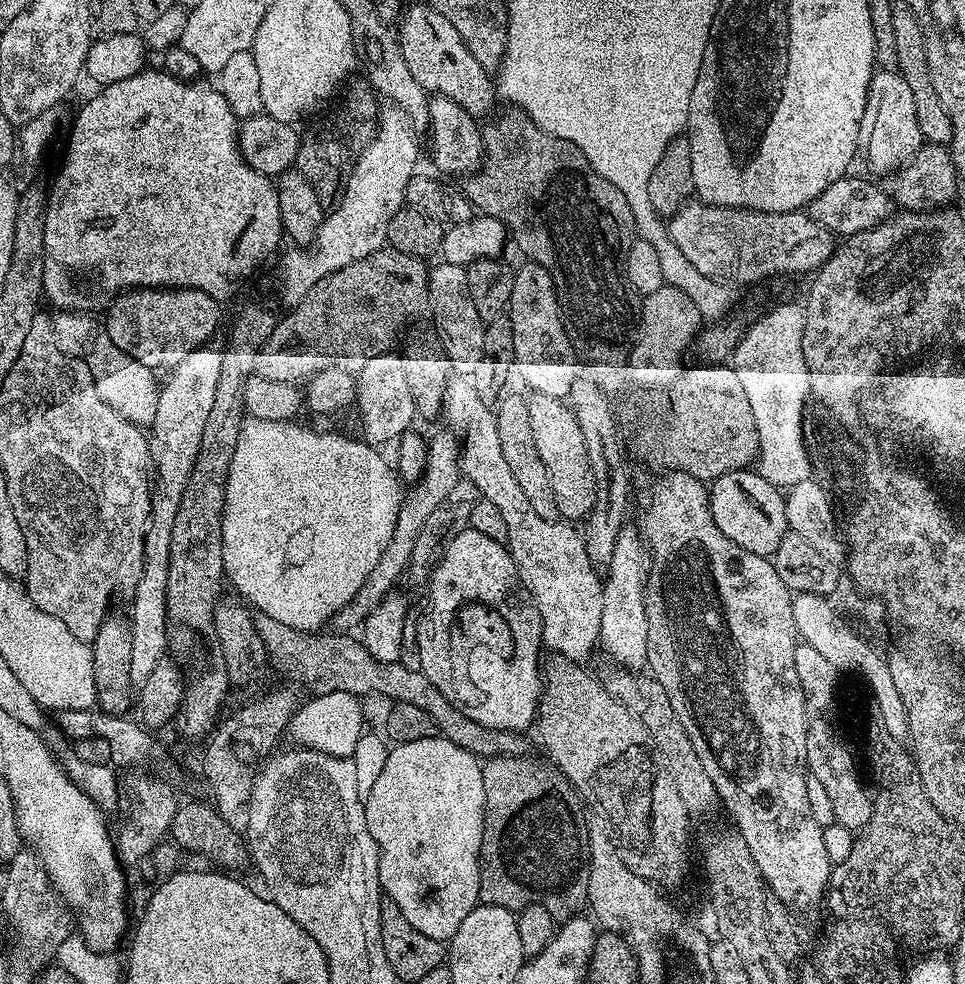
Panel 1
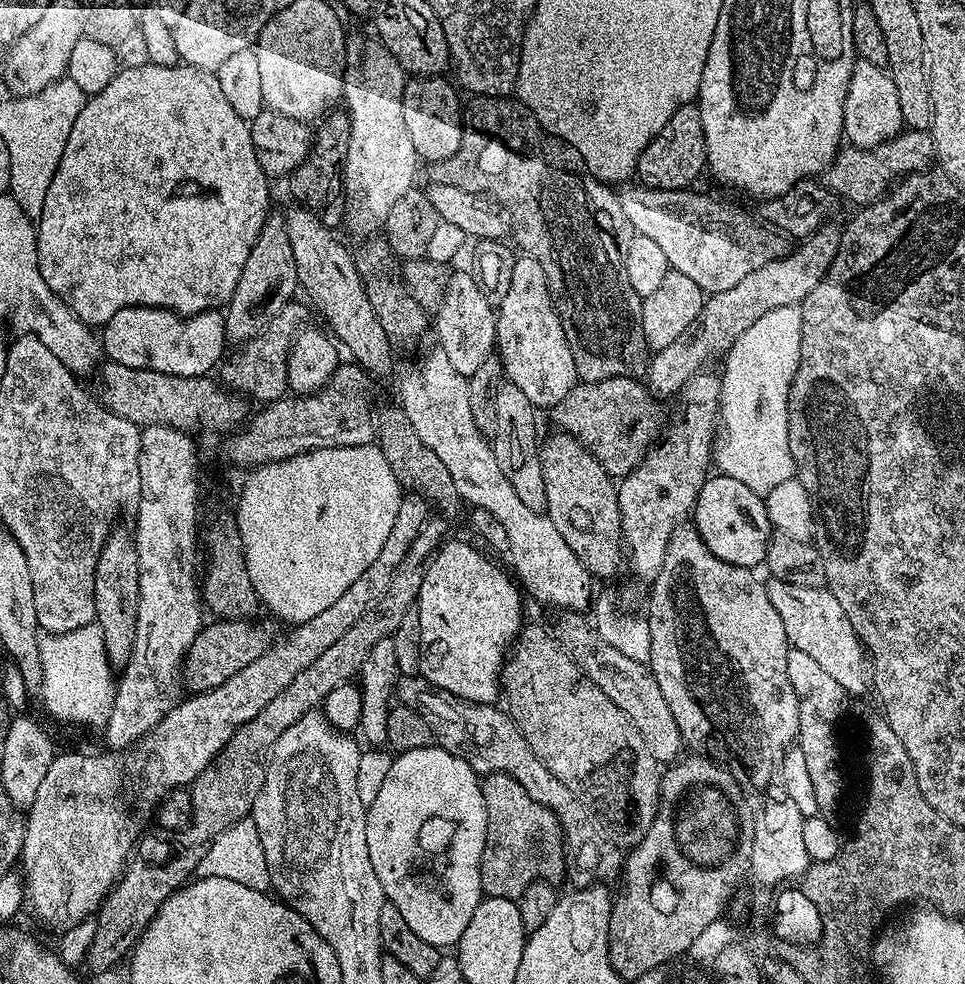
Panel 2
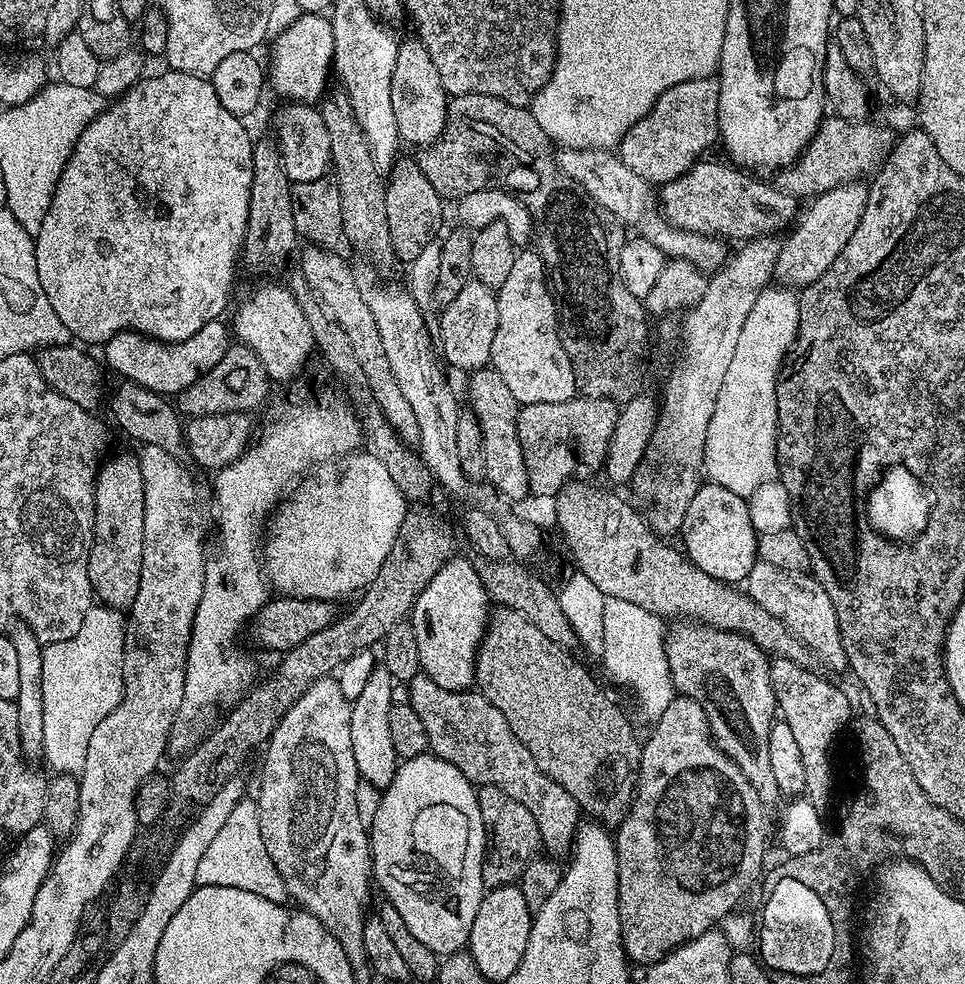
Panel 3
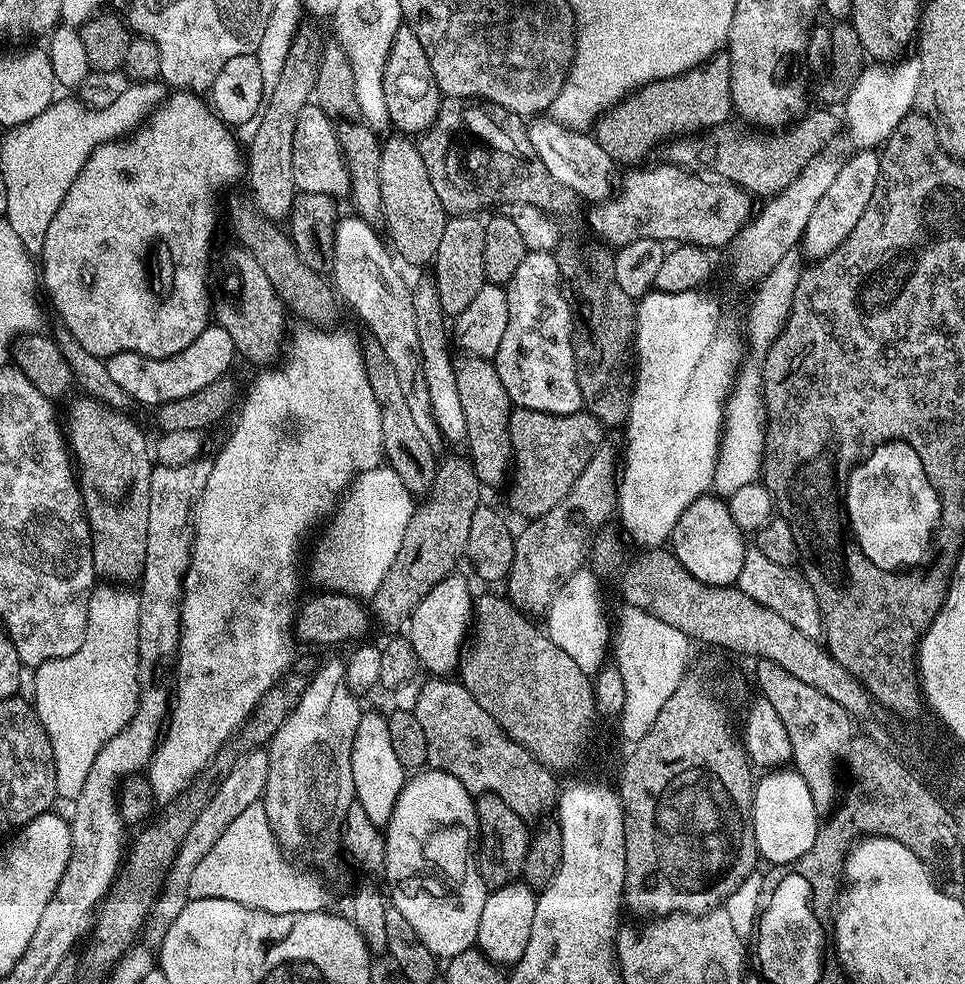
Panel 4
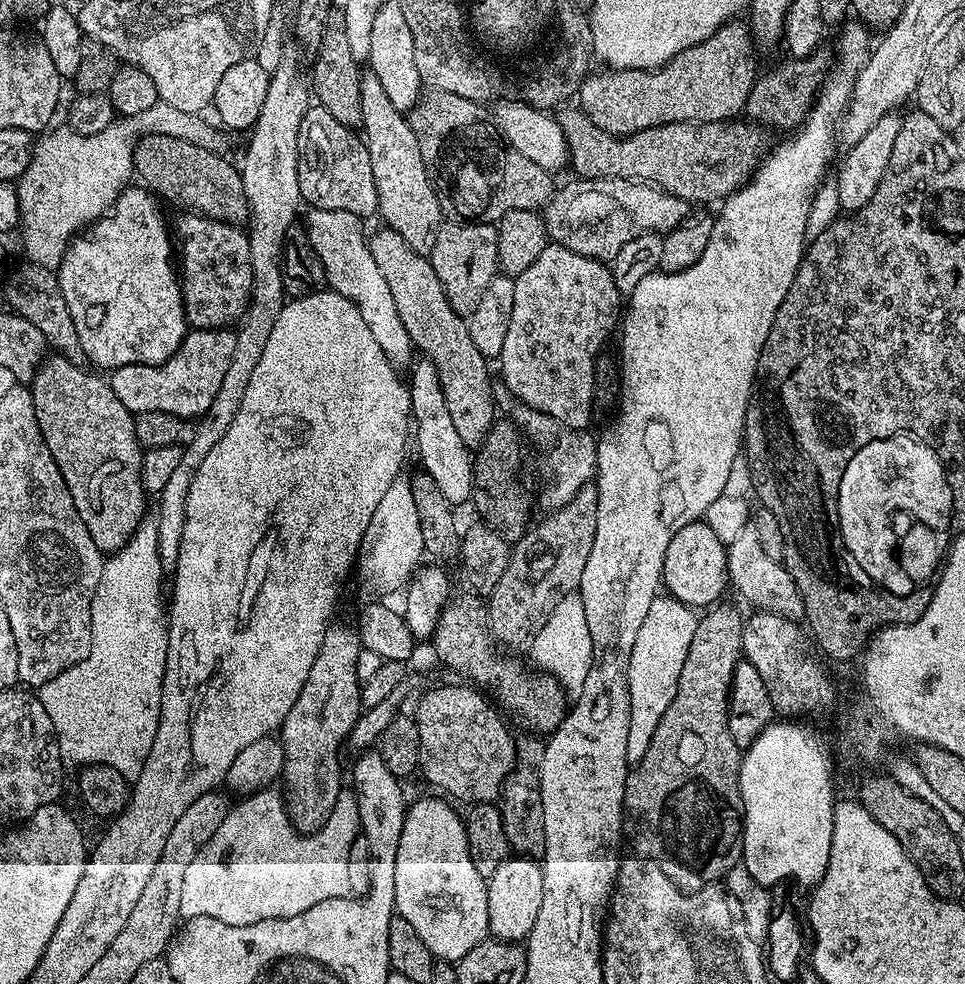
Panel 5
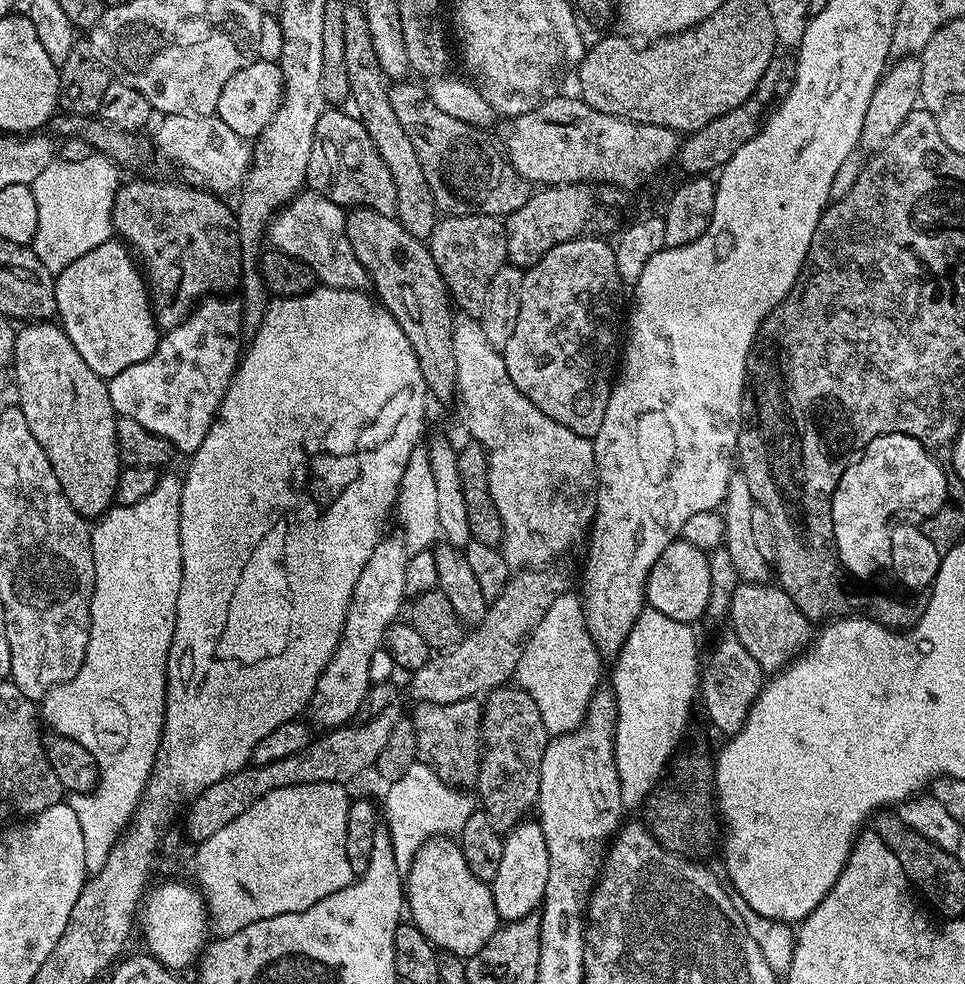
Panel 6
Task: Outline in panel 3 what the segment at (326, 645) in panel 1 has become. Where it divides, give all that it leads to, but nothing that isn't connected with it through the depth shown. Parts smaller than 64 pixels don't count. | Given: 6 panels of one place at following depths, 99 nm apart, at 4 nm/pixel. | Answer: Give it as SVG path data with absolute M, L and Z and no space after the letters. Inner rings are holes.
M423 674L407 681L406 688L408 688L407 703L412 705L418 718L422 718L422 726L426 726L426 738L431 755L450 762L450 766L458 766L458 770L466 774L466 778L473 786L482 784L498 786L506 794L510 794L514 802L522 802L522 806L526 806L526 810L534 814L534 822L538 822L540 842L546 849L547 855L556 858L561 855L559 852L567 853L574 843L574 833L581 823L582 809L562 785L551 780L540 769L538 762L534 762L530 750L526 750L526 746L518 742L514 730L510 730L510 722L502 718L502 710L498 710L498 706L490 703L479 690L463 692L442 690L438 682L434 682L429 676Z

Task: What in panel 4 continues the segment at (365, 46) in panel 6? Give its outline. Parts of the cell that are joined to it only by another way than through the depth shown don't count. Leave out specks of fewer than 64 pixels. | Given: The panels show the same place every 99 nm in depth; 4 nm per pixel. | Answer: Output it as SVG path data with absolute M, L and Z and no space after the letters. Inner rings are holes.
M392 134L389 140L381 143L378 178L382 190L380 212L388 227L387 239L391 251L405 265L431 265L438 254L438 241L442 239L450 217L442 208L441 199L430 182L419 143L411 135Z

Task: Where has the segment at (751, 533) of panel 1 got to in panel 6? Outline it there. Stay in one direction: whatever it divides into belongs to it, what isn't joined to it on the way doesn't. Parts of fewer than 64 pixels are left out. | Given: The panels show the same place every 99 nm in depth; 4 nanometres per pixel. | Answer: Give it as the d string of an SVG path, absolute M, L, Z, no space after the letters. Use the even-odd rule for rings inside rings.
M677 538L672 541L666 550L654 562L654 566L648 575L648 581L644 587L647 607L660 611L668 618L677 619L678 622L692 624L696 622L699 616L703 617L708 610L710 602L710 562L708 561L708 552L703 548L694 546L688 540Z

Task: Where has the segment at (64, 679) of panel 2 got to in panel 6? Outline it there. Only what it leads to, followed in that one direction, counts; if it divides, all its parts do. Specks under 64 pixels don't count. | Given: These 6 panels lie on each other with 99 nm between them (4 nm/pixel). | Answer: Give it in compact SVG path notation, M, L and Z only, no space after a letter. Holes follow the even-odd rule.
M168 472L159 477L154 486L154 490L150 494L146 494L146 498L142 498L142 502L134 502L134 506L126 506L121 508L113 506L99 517L100 524L91 529L92 534L92 553L94 554L94 574L96 575L96 585L94 586L94 594L90 602L90 634L88 635L88 645L86 646L86 658L82 662L82 666L78 670L78 674L74 674L74 678L70 678L70 682L59 684L50 690L44 696L42 701L42 720L45 725L48 724L53 733L73 739L74 742L84 746L97 760L97 770L99 772L99 780L96 788L88 793L74 793L67 797L66 803L70 806L70 810L74 810L74 814L78 817L78 826L82 826L82 842L86 845L86 866L89 873L95 874L102 866L106 866L106 858L110 854L110 850L114 850L114 846L118 842L118 838L127 828L128 823L132 820L132 815L136 813L137 806L140 805L140 797L144 794L144 787L148 784L148 776L152 772L154 766L154 758L158 754L158 746L162 738L162 730L164 729L164 699L168 693L168 655L170 654L170 646L174 638L174 622L176 621L176 607L178 606L178 590L182 586L182 546L180 545L180 499L182 498L183 479L179 475Z

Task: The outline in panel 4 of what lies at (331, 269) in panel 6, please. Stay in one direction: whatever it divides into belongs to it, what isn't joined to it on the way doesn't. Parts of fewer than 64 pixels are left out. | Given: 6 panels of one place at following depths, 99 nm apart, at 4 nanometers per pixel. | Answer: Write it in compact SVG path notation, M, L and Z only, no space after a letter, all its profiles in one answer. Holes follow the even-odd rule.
M351 214L345 218L337 219L336 233L334 234L334 266L330 273L331 283L334 285L335 295L352 307L352 312L372 331L376 339L375 347L384 353L385 358L394 366L394 375L398 378L398 386L402 386L402 394L406 403L410 405L410 414L414 417L414 426L422 429L426 438L436 442L441 439L439 429L436 428L435 419L432 417L430 397L427 393L426 381L423 378L422 362L419 356L417 323L414 316L414 302L412 290L407 288L406 282L399 274L400 264L394 259L389 245L368 225L367 219Z

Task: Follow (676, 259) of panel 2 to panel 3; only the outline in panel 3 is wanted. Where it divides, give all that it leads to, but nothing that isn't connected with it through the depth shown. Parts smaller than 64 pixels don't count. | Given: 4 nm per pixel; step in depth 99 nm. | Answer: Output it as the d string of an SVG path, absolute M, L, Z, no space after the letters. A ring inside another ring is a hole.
M567 148L557 153L557 167L572 180L578 182L588 196L594 198L600 206L611 213L625 227L632 230L647 241L653 242L669 259L686 260L710 274L725 262L728 257L723 239L690 232L677 228L654 208L654 188L644 179L625 166L617 153L603 148Z

